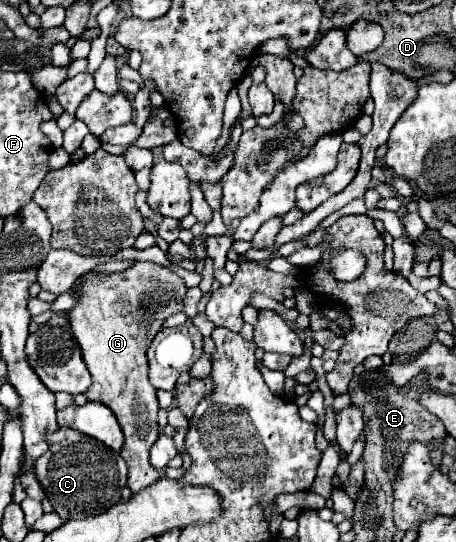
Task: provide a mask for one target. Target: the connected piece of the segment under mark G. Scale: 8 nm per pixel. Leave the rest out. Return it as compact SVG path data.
M136 263L124 273L118 275L94 275L88 277L84 275L80 281L76 281L76 293L80 295L80 303L68 311L68 319L72 329L76 329L76 339L82 352L82 359L92 375L92 385L86 391L88 401L100 401L106 407L110 407L124 431L124 445L122 445L122 459L128 465L128 487L132 495L140 493L142 489L154 485L156 481L162 479L162 471L154 469L150 465L150 447L158 439L158 399L156 399L156 389L148 381L148 359L147 350L150 346L148 341L154 337L154 325L156 325L156 315L162 319L184 311L184 297L186 297L188 287L184 281L174 275L168 267L156 265L156 263Z

